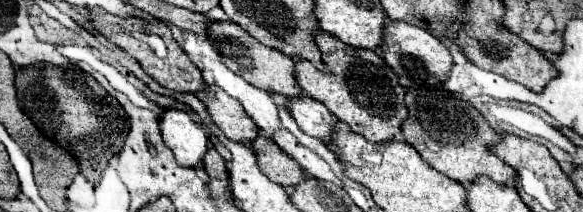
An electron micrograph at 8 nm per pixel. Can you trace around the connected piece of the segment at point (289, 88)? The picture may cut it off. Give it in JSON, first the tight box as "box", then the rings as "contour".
{"box":[207,22,303,98],"contour":[[[213,22],[209,26],[209,36],[207,38],[213,42],[213,46],[221,54],[223,62],[227,64],[227,68],[231,68],[235,74],[241,74],[249,84],[253,84],[261,90],[273,92],[273,94],[283,94],[287,98],[303,96],[303,90],[295,80],[295,62],[293,62],[293,58],[281,54],[279,50],[263,46],[261,42],[251,38],[251,34],[247,34],[241,26],[233,24],[233,22]]]}

